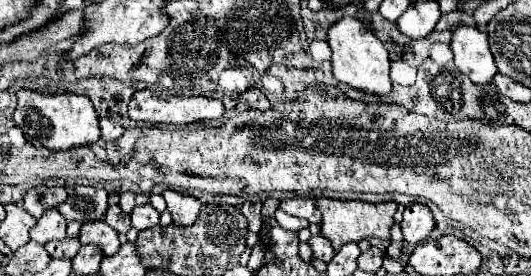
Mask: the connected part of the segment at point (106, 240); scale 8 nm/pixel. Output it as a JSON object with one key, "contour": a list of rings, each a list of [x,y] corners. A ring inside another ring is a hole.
{"contour":[[[103,220],[83,224],[83,228],[79,232],[79,242],[83,246],[85,244],[95,244],[97,248],[101,248],[103,256],[113,256],[121,246],[119,238],[117,238],[117,232],[113,228],[109,228]]]}

